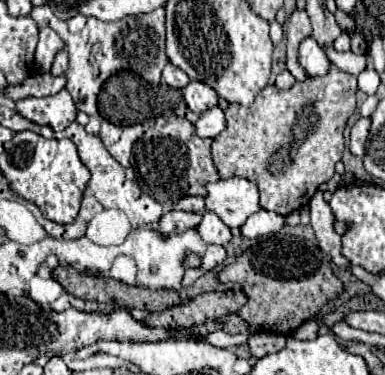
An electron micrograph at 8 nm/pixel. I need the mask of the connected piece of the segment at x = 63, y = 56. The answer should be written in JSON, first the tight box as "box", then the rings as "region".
{"box":[50,49,68,75],"region":[[[62,49],[62,51],[56,55],[50,73],[52,73],[52,75],[64,75],[66,69],[68,69],[68,53]]]}

